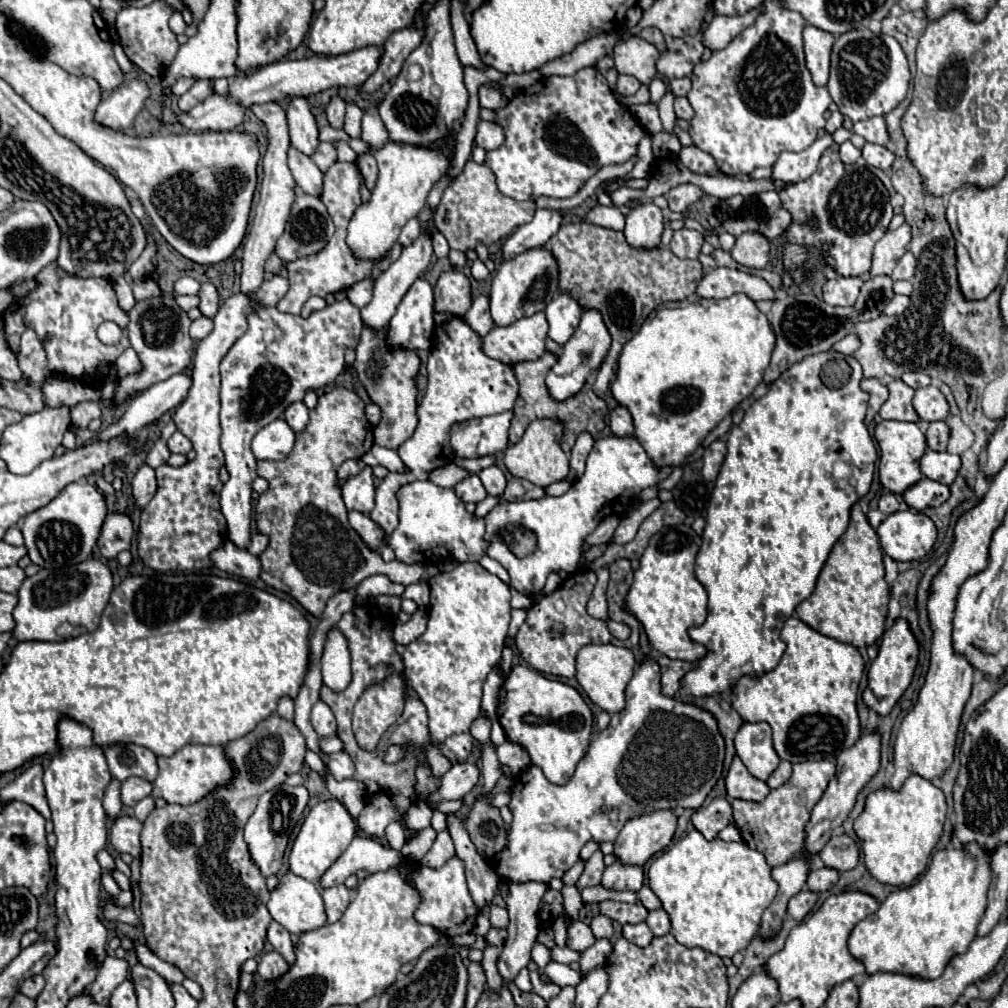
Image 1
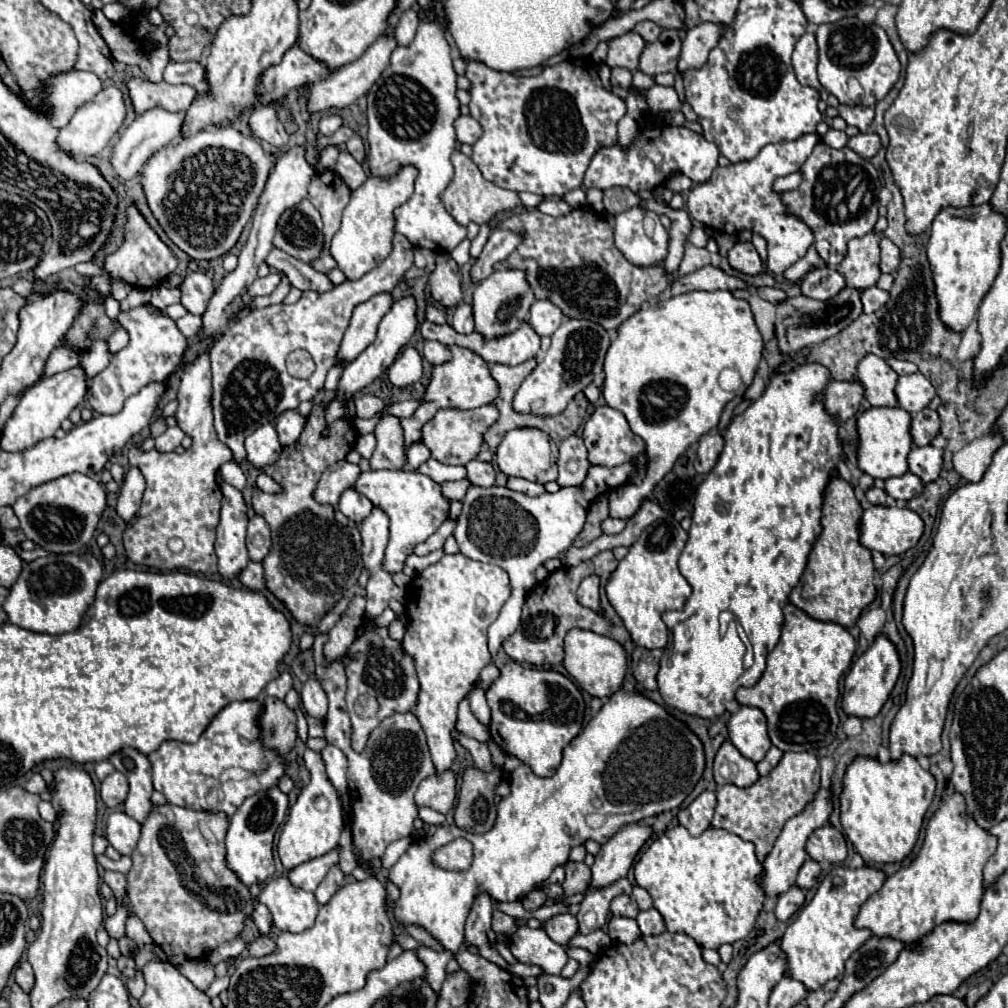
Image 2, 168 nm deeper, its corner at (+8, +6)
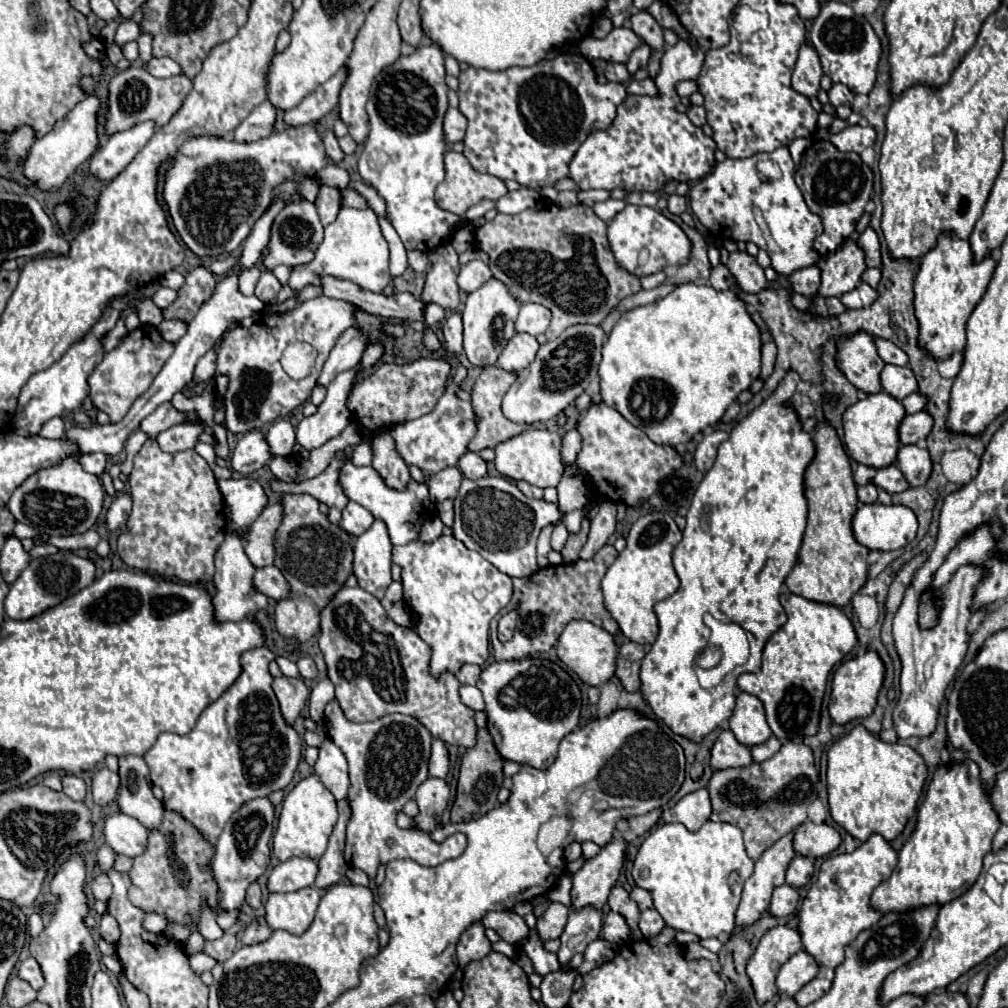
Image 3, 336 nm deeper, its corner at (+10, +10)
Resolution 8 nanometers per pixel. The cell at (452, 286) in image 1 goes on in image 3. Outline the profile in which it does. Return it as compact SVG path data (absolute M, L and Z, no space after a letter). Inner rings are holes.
M440 244L428 254L428 260L432 268L426 274L426 286L420 300L426 304L434 302L444 310L456 310L460 304L460 288L456 284L460 272L458 254L450 244Z

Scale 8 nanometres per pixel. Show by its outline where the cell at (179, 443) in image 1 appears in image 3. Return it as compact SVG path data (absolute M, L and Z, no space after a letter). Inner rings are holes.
M176 424L164 432L158 434L156 442L164 452L178 452L178 450L188 450L194 448L198 442L198 434L202 432L202 426L192 426L192 424Z

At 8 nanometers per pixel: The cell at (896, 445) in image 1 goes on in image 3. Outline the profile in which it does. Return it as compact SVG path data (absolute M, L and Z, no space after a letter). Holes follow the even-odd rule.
M886 392L870 394L864 400L858 400L854 406L850 406L844 416L844 444L850 454L860 464L872 466L872 468L884 468L896 462L896 454L900 448L900 438L898 438L898 426L902 418L906 416L902 402L892 398Z

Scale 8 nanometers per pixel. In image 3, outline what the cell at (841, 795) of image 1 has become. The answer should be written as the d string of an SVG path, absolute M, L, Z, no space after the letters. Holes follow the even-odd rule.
M788 832L756 860L752 876L744 882L742 902L736 912L738 926L744 928L744 926L756 922L770 906L772 890L776 886L784 884L786 870L788 870L792 858L796 856L792 838L794 838L794 832Z

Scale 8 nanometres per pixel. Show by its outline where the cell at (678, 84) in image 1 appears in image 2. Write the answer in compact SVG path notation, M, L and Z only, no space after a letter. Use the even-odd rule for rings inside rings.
M654 84L646 90L646 104L652 112L678 112L682 106L676 90L660 84Z

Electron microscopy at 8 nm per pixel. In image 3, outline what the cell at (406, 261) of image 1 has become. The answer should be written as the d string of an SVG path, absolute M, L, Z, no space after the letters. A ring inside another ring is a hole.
M350 326L348 330L344 330L344 334L340 334L340 338L336 340L336 346L332 348L328 360L324 362L318 384L328 386L336 378L336 374L354 368L360 362L366 344L368 336L358 326Z

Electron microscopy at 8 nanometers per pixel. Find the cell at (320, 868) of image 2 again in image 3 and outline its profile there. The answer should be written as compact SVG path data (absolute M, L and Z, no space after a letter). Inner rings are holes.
M290 858L280 862L268 876L270 892L296 892L314 884L318 862L312 858Z

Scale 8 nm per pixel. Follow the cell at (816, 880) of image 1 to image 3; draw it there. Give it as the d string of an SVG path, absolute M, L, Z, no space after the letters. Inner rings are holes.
M796 854L796 858L790 862L788 866L788 872L786 872L786 884L794 886L794 888L800 888L800 886L806 886L810 882L814 874L814 864L802 856L802 854Z

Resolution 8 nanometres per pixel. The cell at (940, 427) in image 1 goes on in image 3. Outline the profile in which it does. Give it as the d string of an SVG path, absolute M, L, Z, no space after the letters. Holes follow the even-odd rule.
M926 410L910 414L900 422L900 428L898 428L900 442L918 444L928 436L928 430L932 430L932 416Z

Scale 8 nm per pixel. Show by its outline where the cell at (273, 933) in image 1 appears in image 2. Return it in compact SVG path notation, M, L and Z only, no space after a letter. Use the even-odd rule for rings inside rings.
M258 902L258 906L252 912L252 920L256 922L256 926L258 926L258 930L262 934L268 934L270 932L270 928L272 928L272 914L270 914L270 910L264 904Z

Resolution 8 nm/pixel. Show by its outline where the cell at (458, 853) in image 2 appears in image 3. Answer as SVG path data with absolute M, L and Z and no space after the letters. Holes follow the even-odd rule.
M330 700L324 710L326 734L344 752L350 764L348 804L352 818L346 828L344 858L350 866L364 870L370 878L376 876L378 864L396 858L412 858L422 866L438 866L440 862L458 858L466 850L466 836L456 832L444 842L434 842L426 832L402 830L396 824L398 812L414 798L416 788L428 778L428 758L432 734L412 716L390 714L374 722L352 722L340 710L340 704Z

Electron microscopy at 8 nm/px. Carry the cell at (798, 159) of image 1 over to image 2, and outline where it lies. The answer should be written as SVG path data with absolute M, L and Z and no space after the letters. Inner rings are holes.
M804 134L798 138L798 142L768 144L752 160L730 164L726 168L718 166L708 182L696 184L690 190L686 198L690 216L722 234L738 234L742 230L760 234L768 244L768 270L772 274L784 274L786 268L790 268L806 254L814 242L814 234L800 216L790 214L788 206L780 202L780 194L774 192L772 184L776 178L796 172L812 154L812 148L818 144L818 140L818 134Z

